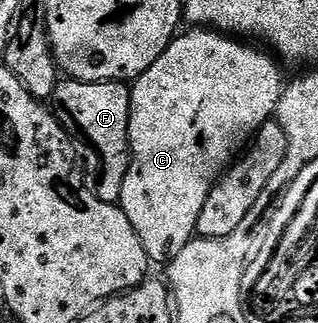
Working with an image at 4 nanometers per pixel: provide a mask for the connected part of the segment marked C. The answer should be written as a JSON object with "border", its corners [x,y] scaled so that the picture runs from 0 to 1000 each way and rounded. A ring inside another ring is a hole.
{"border":[[[597,90],[588,108],[572,102],[550,115],[528,139],[528,152],[503,164],[497,186],[437,245],[418,248],[409,269],[409,520],[390,548],[377,638],[403,684],[415,684],[415,709],[428,709],[428,734],[440,734],[440,759],[453,759],[453,783],[465,783],[475,817],[531,817],[535,805],[553,796],[553,783],[566,783],[566,771],[579,771],[579,759],[591,759],[601,740],[613,737],[629,684],[629,647],[642,647],[642,622],[654,622],[654,598],[667,598],[686,557],[739,502],[752,471],[796,433],[802,412],[827,387],[852,378],[855,359],[871,347],[874,316],[893,279],[893,241],[887,245],[871,207],[877,198],[858,167],[808,142],[783,146],[774,133],[783,130],[752,127],[670,90]]]}

